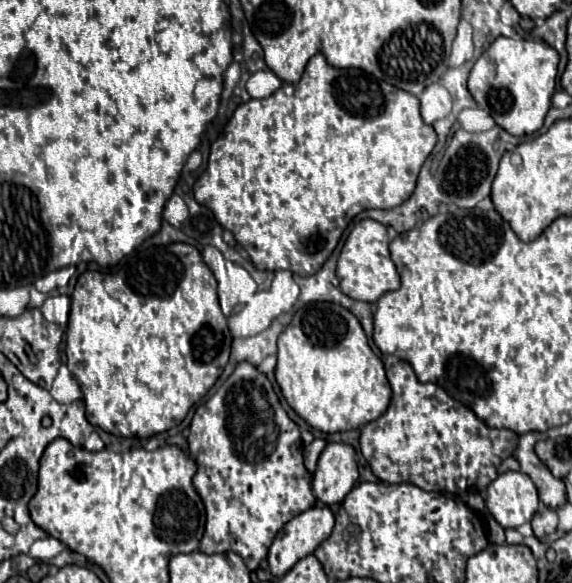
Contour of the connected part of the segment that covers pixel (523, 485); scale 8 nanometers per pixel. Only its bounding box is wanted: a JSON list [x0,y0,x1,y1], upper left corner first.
[487,472,539,528]

